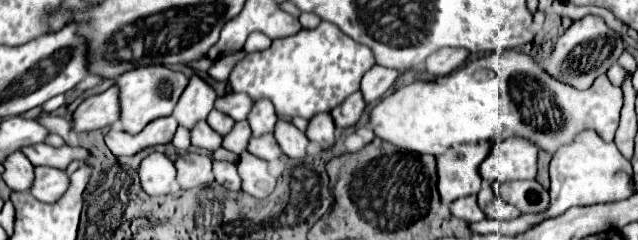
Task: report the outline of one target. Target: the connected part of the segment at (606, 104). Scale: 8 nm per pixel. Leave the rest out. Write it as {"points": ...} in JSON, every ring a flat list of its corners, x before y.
{"points":[[600,76,594,80,594,84,588,90,578,90,566,82,550,78,552,86,564,86,564,116,568,116,568,124,564,124,564,144,570,144,574,136,578,136,582,130,596,130,600,138,606,142,614,142,614,134,620,122,620,110,622,110,622,90,616,88,608,76]]}

